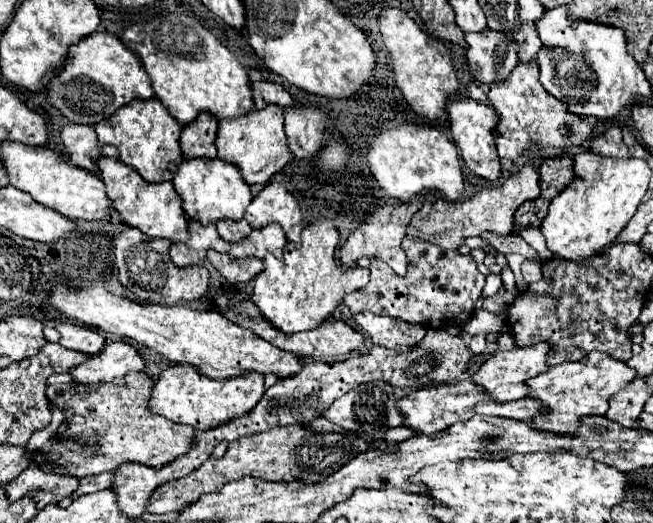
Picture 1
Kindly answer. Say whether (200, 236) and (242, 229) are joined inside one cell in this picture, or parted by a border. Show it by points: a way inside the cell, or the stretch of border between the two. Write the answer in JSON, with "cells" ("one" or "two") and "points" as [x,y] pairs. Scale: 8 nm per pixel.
{"cells":"two","points":[[216,224],[217,233],[219,234],[219,237],[221,237],[221,239],[225,240],[227,243],[230,243],[230,245]]}

